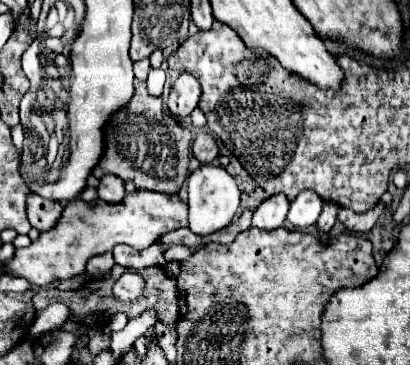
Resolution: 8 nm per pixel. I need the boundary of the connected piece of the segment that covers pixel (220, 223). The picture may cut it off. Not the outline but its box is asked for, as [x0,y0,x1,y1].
[188,165,240,235]

